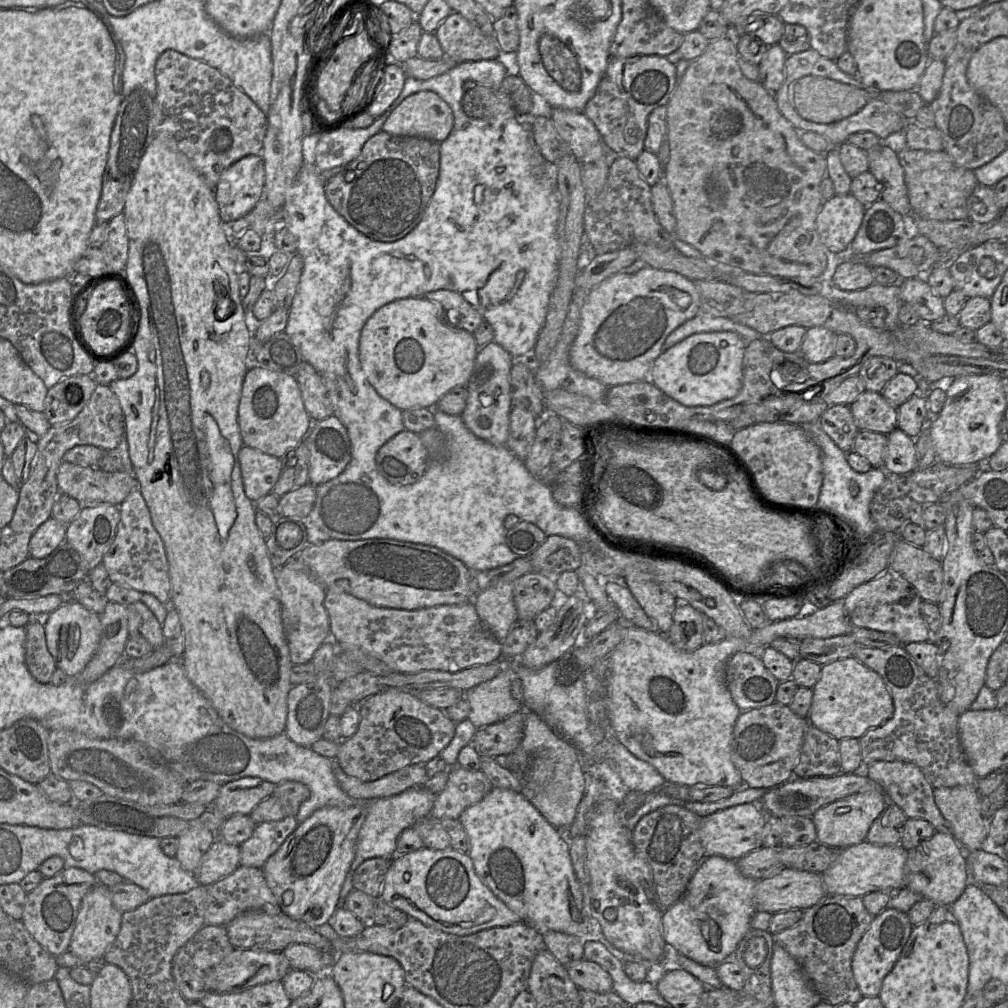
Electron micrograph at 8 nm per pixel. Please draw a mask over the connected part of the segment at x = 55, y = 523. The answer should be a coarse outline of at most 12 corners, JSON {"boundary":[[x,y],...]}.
{"boundary":[[53,517],[29,541],[29,556],[45,558],[66,539],[67,525]]}

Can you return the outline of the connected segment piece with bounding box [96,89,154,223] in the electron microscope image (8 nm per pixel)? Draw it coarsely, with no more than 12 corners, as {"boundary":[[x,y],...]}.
{"boundary":[[124,97],[110,136],[96,222],[123,212],[153,141],[154,98]]}

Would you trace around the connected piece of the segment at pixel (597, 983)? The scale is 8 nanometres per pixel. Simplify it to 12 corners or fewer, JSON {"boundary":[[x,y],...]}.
{"boundary":[[585,958],[565,966],[580,989],[612,991],[610,974]]}

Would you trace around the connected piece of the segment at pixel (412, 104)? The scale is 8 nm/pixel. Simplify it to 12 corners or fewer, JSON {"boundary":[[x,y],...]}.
{"boundary":[[435,92],[406,97],[382,131],[443,142],[453,112]]}

